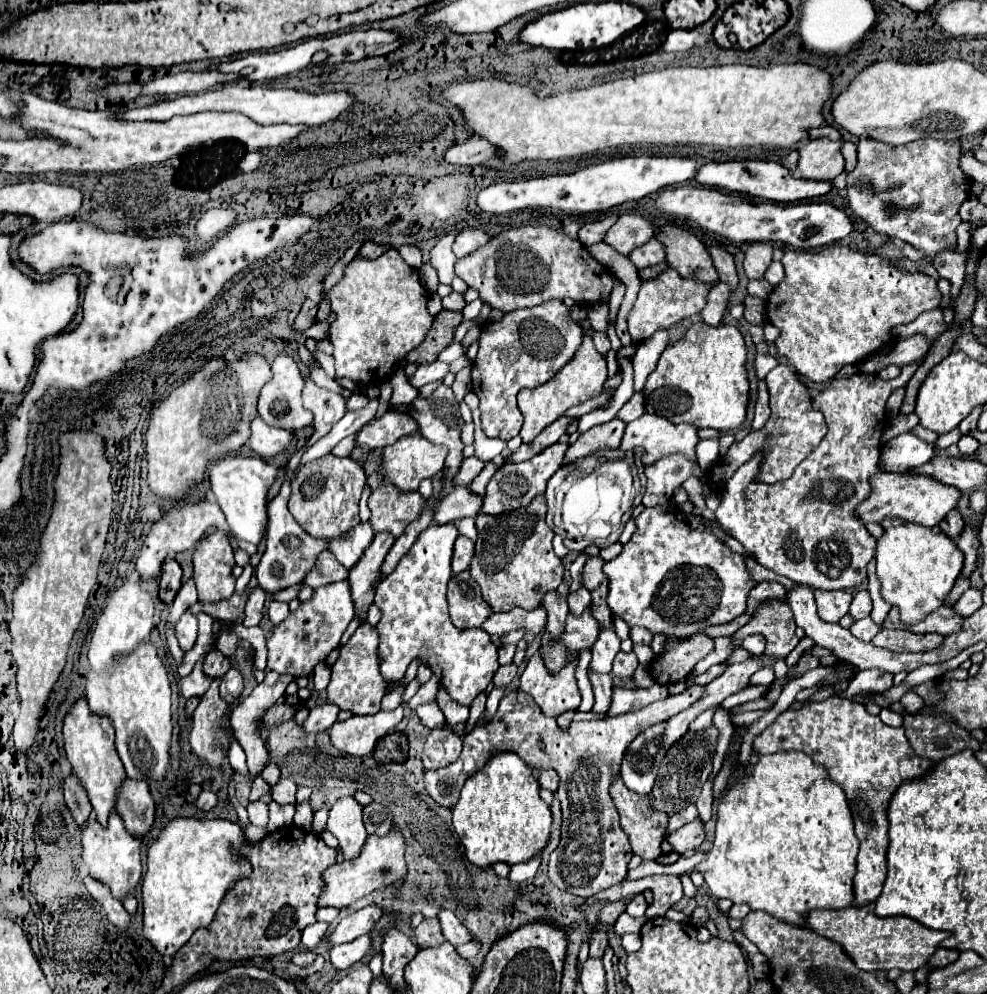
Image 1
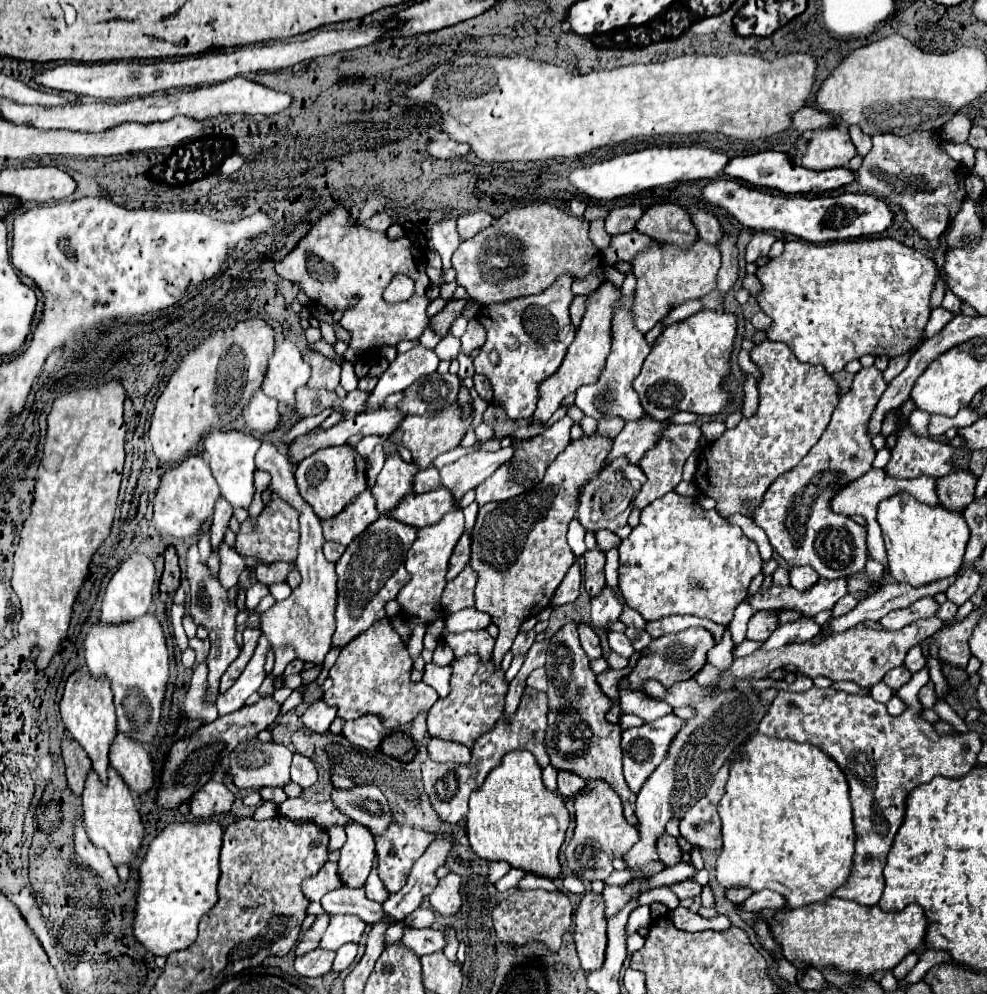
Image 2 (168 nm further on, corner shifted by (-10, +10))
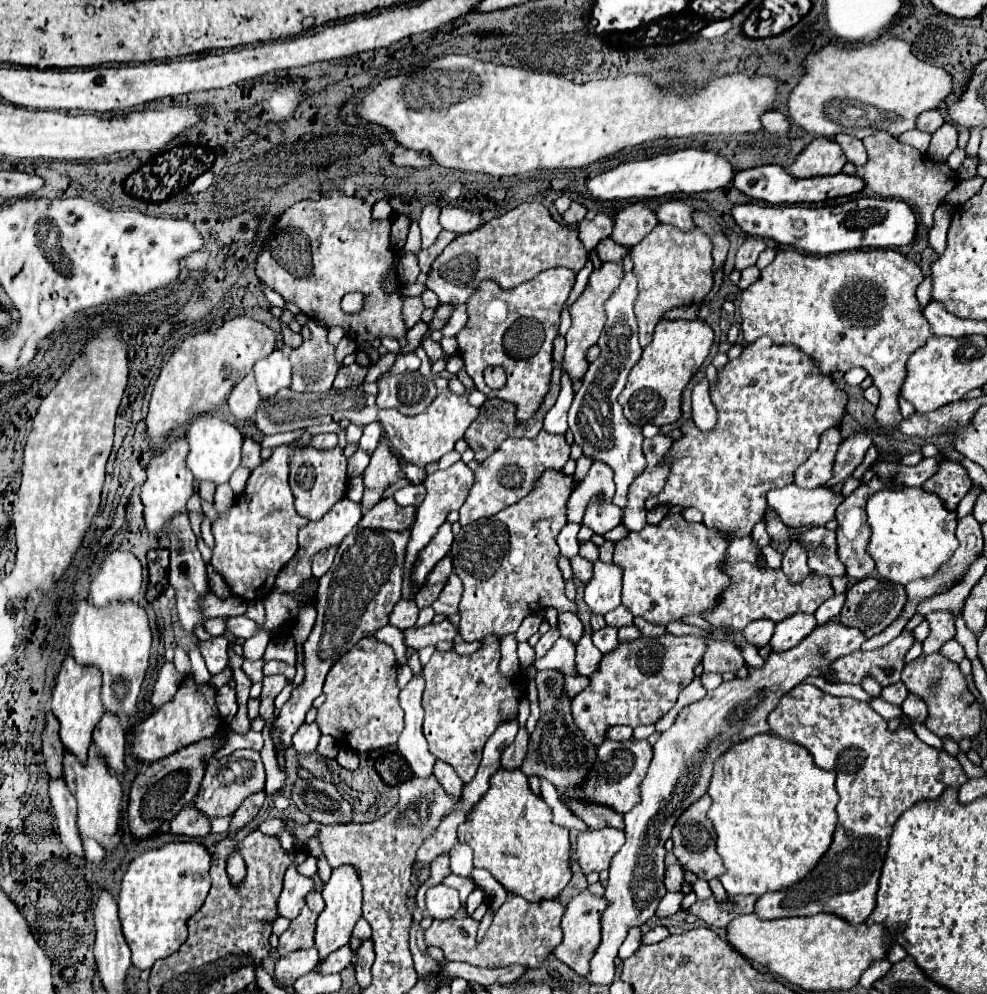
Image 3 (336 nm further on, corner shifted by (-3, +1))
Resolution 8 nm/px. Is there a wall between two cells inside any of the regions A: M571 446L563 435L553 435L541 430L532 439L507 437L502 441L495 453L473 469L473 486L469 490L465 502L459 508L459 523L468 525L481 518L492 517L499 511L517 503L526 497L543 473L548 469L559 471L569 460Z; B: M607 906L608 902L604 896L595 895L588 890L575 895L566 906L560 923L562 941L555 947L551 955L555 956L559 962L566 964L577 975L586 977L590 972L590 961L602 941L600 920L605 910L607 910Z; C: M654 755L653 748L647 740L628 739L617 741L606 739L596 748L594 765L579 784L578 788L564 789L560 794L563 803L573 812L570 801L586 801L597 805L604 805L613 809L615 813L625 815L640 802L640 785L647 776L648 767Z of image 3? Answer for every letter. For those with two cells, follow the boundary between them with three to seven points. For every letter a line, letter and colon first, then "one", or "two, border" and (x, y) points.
A: one
B: one
C: one

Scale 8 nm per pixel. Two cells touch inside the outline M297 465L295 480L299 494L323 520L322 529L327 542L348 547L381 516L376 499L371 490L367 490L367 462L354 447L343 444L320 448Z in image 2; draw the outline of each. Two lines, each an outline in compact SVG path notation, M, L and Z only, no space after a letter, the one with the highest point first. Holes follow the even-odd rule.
M348 444L315 450L297 465L295 480L299 494L310 504L320 520L330 520L338 516L367 489L367 462Z
M366 489L338 516L322 521L324 537L327 542L335 542L348 547L380 516L376 499L372 496L371 490Z

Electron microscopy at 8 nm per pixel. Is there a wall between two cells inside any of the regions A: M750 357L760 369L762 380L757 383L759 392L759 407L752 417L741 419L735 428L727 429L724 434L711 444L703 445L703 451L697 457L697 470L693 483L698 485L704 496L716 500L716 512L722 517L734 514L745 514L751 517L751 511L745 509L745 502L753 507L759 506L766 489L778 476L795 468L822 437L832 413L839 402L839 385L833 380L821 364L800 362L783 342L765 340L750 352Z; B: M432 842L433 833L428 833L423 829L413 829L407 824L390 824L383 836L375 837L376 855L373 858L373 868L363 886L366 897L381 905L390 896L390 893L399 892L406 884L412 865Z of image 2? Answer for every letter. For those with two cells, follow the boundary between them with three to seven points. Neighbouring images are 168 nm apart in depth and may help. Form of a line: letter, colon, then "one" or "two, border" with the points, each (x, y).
A: one
B: two, border (376, 853), (378, 859), (377, 873), (383, 885), (391, 892)

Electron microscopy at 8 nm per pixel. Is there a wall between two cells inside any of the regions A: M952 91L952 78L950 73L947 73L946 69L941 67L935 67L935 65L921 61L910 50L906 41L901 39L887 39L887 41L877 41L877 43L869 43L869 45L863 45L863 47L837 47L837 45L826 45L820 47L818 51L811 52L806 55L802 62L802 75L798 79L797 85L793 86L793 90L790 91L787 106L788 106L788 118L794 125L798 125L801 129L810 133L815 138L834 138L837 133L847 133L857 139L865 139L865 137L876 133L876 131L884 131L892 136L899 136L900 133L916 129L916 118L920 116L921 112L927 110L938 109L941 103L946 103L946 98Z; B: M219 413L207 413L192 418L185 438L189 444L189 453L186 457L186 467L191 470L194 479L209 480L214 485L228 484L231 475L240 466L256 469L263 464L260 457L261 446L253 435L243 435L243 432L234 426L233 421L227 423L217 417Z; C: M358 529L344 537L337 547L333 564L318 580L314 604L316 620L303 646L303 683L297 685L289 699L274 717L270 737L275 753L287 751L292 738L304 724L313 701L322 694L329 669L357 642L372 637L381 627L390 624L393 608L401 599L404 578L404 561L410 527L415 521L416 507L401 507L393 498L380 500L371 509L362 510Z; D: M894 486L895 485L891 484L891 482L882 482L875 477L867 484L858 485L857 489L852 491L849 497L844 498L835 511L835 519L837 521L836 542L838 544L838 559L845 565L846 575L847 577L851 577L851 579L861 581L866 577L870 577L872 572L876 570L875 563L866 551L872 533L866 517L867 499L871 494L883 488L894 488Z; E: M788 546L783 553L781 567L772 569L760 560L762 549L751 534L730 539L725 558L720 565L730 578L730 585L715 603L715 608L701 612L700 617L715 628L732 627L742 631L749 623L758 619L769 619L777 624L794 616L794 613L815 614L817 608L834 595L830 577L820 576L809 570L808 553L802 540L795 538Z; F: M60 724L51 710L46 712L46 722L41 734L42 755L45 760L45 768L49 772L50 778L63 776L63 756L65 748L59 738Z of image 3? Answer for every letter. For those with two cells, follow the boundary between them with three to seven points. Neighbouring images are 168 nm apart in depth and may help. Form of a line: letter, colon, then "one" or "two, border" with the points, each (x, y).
A: one
B: two, border (243, 435), (240, 452), (242, 465)
C: two, border (358, 528), (368, 527), (395, 531), (409, 530)
D: one
E: two, border (781, 567), (780, 569), (793, 582), (799, 582), (810, 571)
F: one

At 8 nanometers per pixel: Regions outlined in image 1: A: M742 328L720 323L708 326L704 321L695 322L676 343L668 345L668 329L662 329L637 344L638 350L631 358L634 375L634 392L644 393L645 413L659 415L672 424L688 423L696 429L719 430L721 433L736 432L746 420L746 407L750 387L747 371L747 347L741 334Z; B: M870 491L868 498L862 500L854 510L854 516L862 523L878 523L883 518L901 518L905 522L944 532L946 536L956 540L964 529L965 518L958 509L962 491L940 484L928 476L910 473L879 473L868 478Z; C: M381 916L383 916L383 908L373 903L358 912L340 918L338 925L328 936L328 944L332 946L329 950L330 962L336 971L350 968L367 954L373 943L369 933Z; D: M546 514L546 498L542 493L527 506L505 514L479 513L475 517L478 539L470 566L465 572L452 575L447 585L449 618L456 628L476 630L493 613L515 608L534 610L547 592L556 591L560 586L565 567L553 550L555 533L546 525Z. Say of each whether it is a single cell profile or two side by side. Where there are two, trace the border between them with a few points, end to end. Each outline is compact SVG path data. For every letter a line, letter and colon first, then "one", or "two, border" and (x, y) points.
A: two, border (668, 345), (659, 355), (655, 367), (647, 376), (640, 390), (641, 392)
B: two, border (957, 507), (950, 509), (943, 516), (938, 522), (937, 528)
C: two, border (368, 934), (363, 933), (355, 940), (336, 944), (332, 947)
D: two, border (468, 570), (469, 576), (479, 588), (480, 596), (487, 603), (492, 613)

